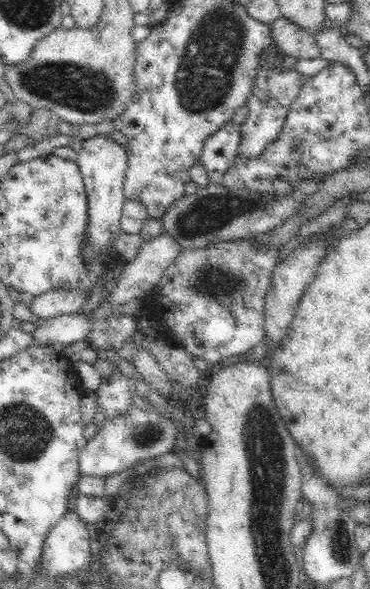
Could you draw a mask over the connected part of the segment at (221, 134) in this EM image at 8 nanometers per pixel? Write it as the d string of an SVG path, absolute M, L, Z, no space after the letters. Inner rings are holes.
M230 120L205 139L197 163L205 168L209 184L220 184L223 174L238 155L239 139L241 139L239 129L239 125Z

